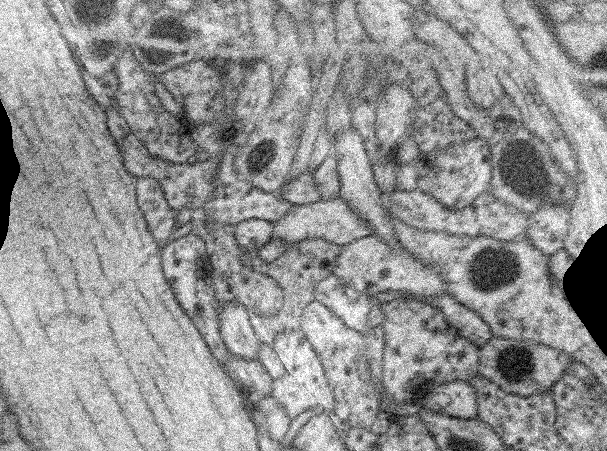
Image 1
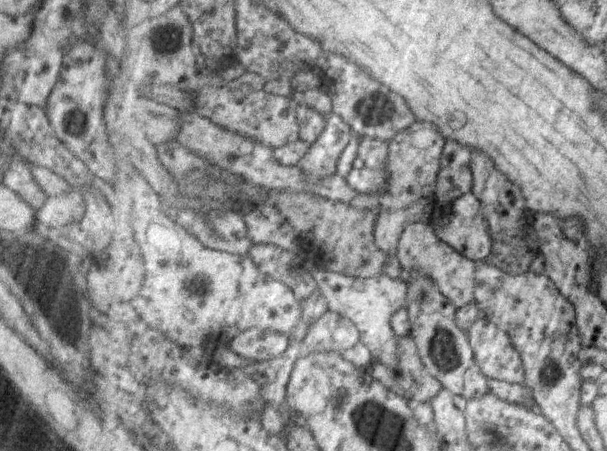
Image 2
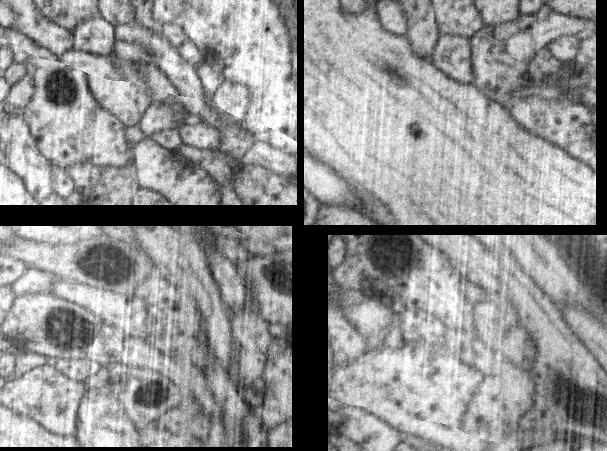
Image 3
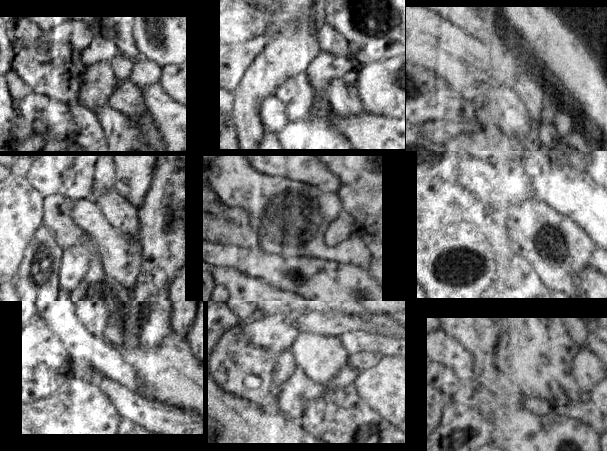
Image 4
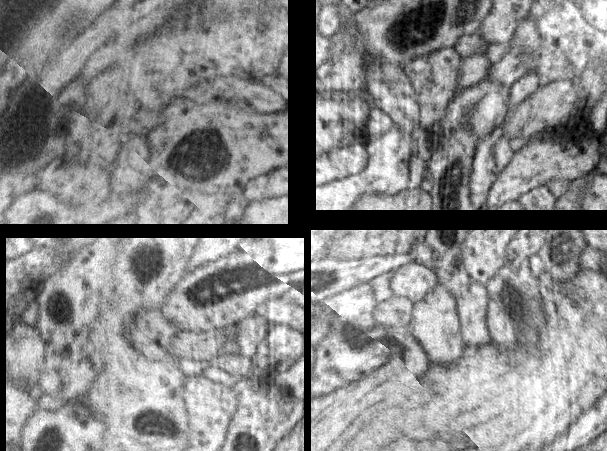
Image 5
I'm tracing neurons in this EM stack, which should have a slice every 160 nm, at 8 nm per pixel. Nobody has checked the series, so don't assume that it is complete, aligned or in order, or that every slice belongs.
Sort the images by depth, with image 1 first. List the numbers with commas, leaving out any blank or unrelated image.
1, 3, 2, 5, 4

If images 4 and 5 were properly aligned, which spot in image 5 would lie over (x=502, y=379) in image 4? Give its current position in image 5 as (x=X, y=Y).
(x=117, y=366)

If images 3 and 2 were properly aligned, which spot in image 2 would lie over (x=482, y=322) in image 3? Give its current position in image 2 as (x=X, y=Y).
(x=129, y=350)

